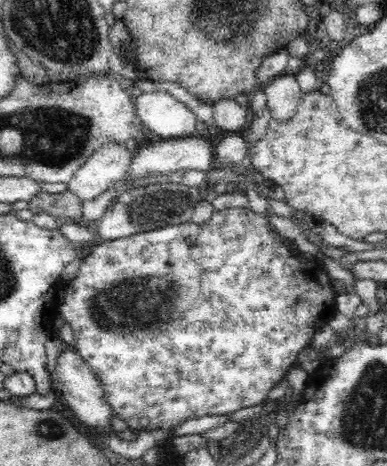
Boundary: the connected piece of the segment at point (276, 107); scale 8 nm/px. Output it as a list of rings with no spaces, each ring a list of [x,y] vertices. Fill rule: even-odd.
[[[295,74],[277,76],[262,89],[273,120],[289,120],[295,116],[304,95]]]

